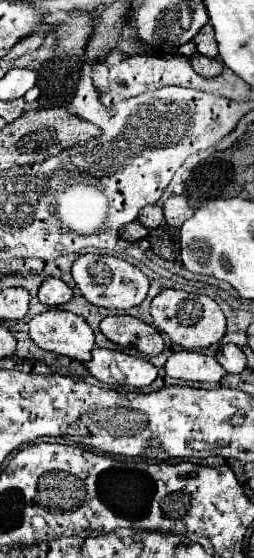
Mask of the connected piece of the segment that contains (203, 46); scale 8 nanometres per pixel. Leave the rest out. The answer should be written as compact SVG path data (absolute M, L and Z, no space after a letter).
M206 24L196 36L194 36L194 42L196 42L196 50L208 58L216 58L218 56L218 44L214 40L214 28L210 28L210 24Z

